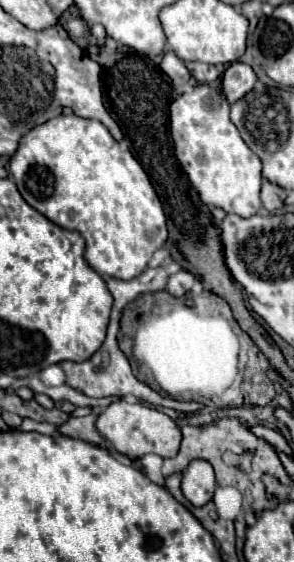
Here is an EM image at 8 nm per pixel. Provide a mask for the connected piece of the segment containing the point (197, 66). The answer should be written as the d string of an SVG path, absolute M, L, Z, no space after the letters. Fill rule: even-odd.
M189 61L185 63L189 67L189 73L199 81L199 83L211 83L219 79L219 69L215 65L207 65L207 63L199 63L199 61Z

